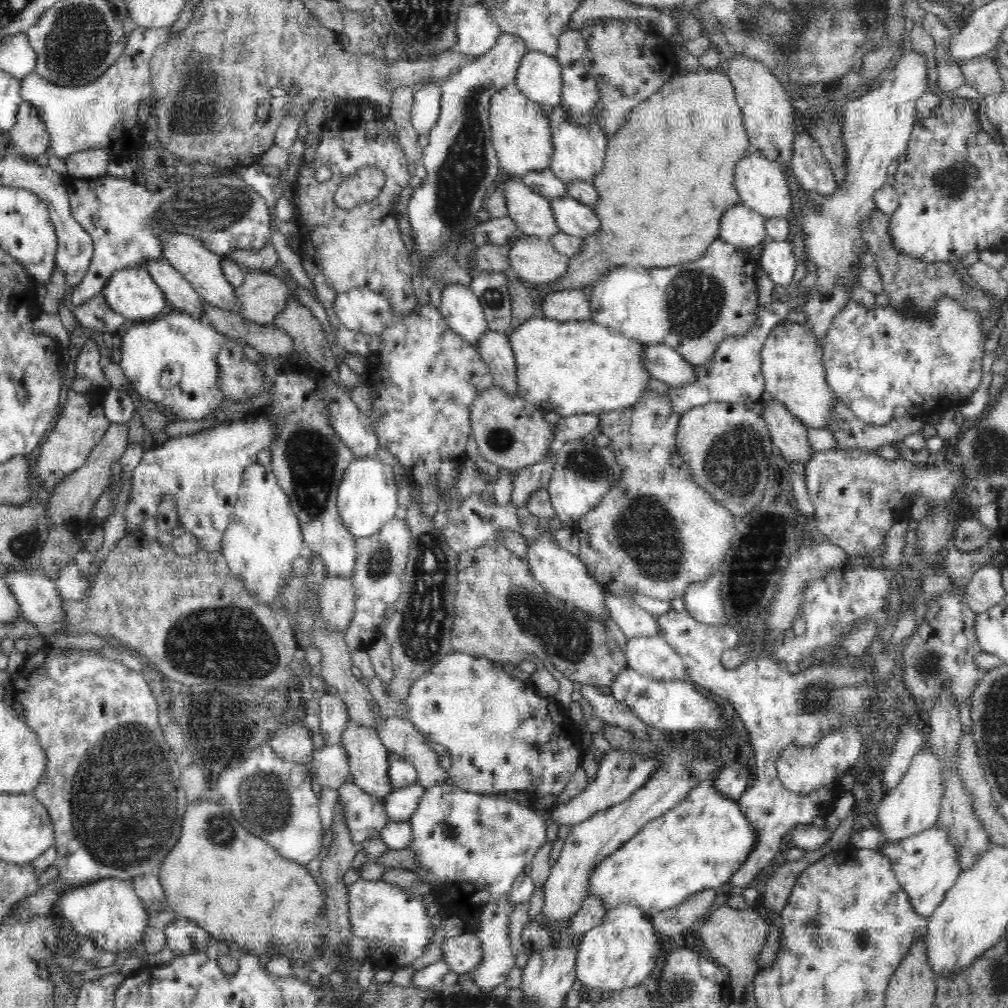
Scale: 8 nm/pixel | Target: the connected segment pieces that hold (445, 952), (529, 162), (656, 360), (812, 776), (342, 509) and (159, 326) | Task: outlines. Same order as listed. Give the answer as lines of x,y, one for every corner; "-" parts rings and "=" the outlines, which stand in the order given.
463,932
443,942
442,959
450,965
450,973
469,973
482,962
482,945
474,933
=
515,83
498,90
490,102
489,127
491,143
503,174
516,174
548,169
554,147
548,112
539,103
530,101
=
646,343
644,367
653,379
666,382
673,388
682,387
697,380
694,364
686,361
678,351
668,345
=
849,725
842,731
820,738
814,748
788,748
776,762
777,775
784,788
796,793
810,793
820,788
833,788
833,783
847,771
852,771
862,754
861,725
=
378,456
354,458
338,487
337,509
343,524
356,538
376,534
400,514
398,487
392,467
380,461
=
176,310
164,318
157,318
148,323
135,322
129,327
121,338
117,361
140,397
165,406
176,415
176,420
200,420
208,418
220,403
226,403
220,391
220,369
217,365
220,347
226,341
236,341
238,344
242,342
240,338
231,338
219,333
210,323
204,323
190,314

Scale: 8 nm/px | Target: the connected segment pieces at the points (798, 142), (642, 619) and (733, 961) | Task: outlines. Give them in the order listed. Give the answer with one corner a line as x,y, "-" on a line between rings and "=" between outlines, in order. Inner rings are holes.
810,133
796,134
788,166
806,191
828,195
837,188
830,163
=
608,593
604,596
604,601
610,618
616,622
626,638
658,635
656,617
641,608
632,596
=
720,907
711,911
706,921
699,926
698,934
709,956
729,970
734,1003
744,1002
746,994
744,988
754,980
756,958
762,952
762,946
766,942
768,927
767,919
758,915
752,907
744,910

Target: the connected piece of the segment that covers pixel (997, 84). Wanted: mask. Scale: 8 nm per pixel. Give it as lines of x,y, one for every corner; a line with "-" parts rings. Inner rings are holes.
982,55
964,61
960,68
966,84
976,88
980,96
985,97
1003,89
997,65
988,55

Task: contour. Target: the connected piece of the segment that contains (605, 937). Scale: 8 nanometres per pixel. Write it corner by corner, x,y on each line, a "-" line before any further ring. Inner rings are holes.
634,903
619,904
610,909
602,922
585,932
576,956
576,978
584,990
601,988
605,996
612,991
640,984
660,964
667,945
650,921
650,913

